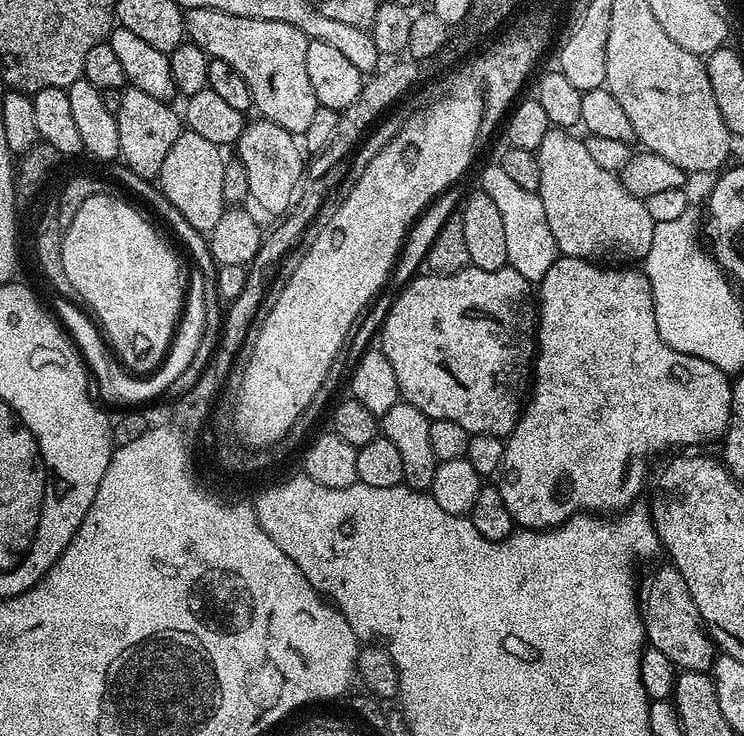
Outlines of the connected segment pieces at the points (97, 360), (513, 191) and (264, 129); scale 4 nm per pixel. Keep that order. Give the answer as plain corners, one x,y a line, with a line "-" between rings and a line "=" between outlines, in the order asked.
60,298
57,301
56,308
54,307
55,315
66,329
67,335
74,341
95,387
96,384
100,387
101,394
112,404
124,404
120,406
144,406
140,404
155,401
157,397
153,392
144,392
144,384
148,384
148,374
137,374
120,363
110,351
101,329
90,319
89,313
79,303
71,304
71,299
=
492,162
481,174
479,187
486,194
490,194
490,198
494,198
494,203
498,205
498,211
502,214
502,223
506,229
508,267
518,270
518,274
522,274
522,278
530,282
539,282
546,270
550,270
558,255
539,196
530,190
522,190
522,186
515,184
507,176
506,170
502,170
496,162
=
256,118
253,124
252,121
245,123
242,134
236,139
234,152
246,166
251,203
256,203
264,212
287,212
297,199
296,183
304,172
304,160
300,157
302,148
297,137
274,122

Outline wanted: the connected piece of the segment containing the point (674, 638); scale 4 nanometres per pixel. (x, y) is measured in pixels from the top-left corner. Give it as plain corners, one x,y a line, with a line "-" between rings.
671,566
654,569
645,580
643,577
639,581
638,599
647,643
662,650
662,654
666,654
680,672
711,673
718,649
708,635
702,614
698,614
698,606
694,606
690,589
686,587
686,578
682,578
680,571

